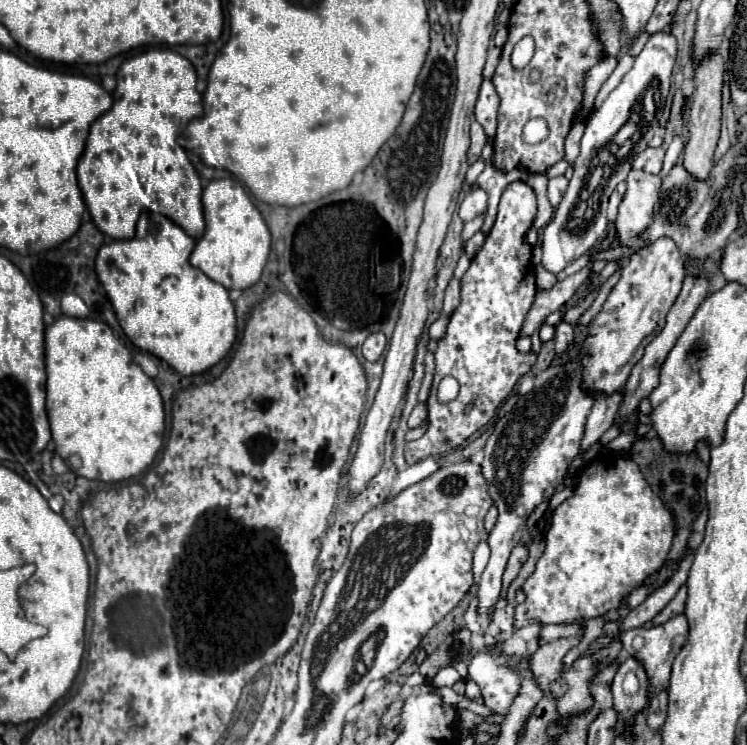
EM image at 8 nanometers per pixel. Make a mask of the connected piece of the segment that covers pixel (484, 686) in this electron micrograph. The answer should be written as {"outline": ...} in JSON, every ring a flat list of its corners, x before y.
{"outline":[[502,643,492,647,492,651,494,649,496,649,496,657,492,657,484,652,478,652,470,657,466,680,473,680,479,685,484,704,492,712,506,715,520,688,518,667,516,667,518,663,516,663,516,659,512,655,502,651]]}

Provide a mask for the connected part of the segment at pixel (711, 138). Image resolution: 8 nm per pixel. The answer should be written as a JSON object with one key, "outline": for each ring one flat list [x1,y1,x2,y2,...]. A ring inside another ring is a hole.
{"outline":[[720,53,708,57,702,65,696,67,696,81,694,81,694,95,692,107,688,117,688,143,684,147,684,169,698,181,708,179,710,169,714,167,714,149,720,135,720,93,724,77,724,59]]}

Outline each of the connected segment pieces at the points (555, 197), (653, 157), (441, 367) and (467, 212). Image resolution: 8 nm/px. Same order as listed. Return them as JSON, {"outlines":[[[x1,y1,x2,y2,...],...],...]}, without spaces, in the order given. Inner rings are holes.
{"outlines":[[[554,177,554,179,548,179,548,185,546,185,546,197,548,197,548,201,550,201,552,207,558,205,558,201,562,199,566,187,568,187,568,179,566,179,566,177]],[[646,147,646,149,634,159,634,165,632,165,632,167,658,175,660,169,662,169,662,161,664,161,664,149,662,149,662,147]],[[522,181,510,183,500,197,496,221,486,235,482,249,474,255,470,269,462,277,460,305,452,311,446,333,438,341,438,349,434,353,436,373,428,397,428,429,420,439,406,443,406,461,410,465,426,457,446,455,480,431,494,417,498,405,512,393,518,379,536,363,536,355,518,353,514,347,536,295,530,247,524,239,534,217,534,189],[446,375,458,379,460,393,454,401,440,403,436,389,440,379],[472,401,474,409,464,413,466,405]],[[470,189,464,197,464,201,460,203,460,219,462,221,472,221,478,215,484,215,486,211,486,203,488,203,488,195,484,189]]]}

